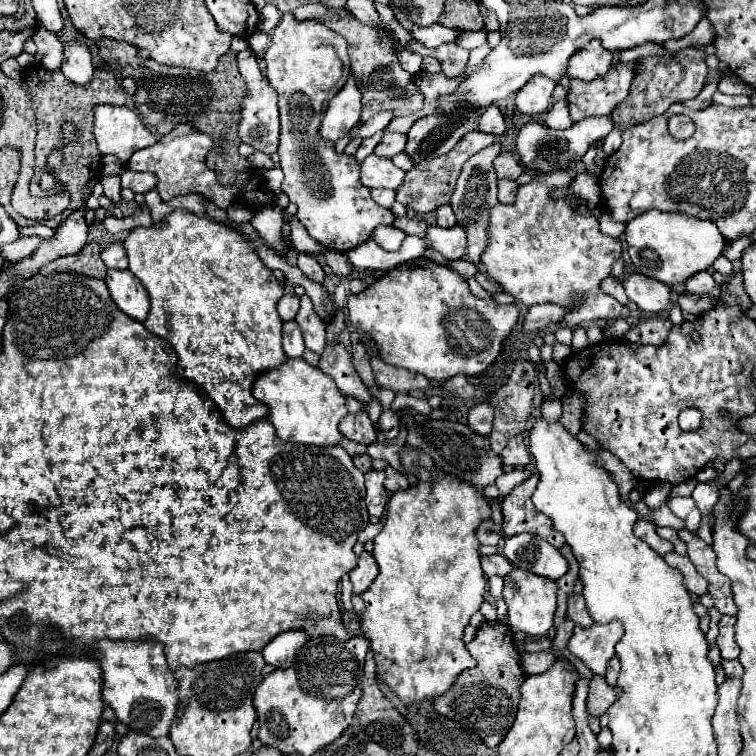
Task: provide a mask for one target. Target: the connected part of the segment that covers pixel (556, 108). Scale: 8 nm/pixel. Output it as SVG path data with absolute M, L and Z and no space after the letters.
M559 100L551 106L551 110L545 114L545 126L553 128L553 130L567 130L571 126L571 118L567 112L567 100Z

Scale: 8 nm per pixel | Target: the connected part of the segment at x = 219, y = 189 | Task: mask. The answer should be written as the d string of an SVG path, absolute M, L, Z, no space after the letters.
M179 124L167 136L163 136L157 144L135 152L131 156L131 160L127 162L127 166L129 166L129 170L135 170L135 172L153 172L159 178L157 190L159 190L159 196L163 202L169 202L173 196L181 196L181 194L201 194L207 200L215 202L219 208L227 208L235 200L235 192L239 192L239 188L243 188L243 184L249 182L249 174L247 172L237 174L235 186L221 186L215 170L207 168L207 164L205 164L205 158L207 158L211 146L213 146L211 136L207 136L199 130L193 130L189 124Z

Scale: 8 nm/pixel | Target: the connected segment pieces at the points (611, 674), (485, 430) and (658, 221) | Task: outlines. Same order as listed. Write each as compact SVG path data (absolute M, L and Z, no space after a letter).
M613 656L611 660L609 660L609 664L607 664L607 674L605 674L605 678L607 678L607 684L617 684L617 678L619 678L619 670L621 670L621 664L619 664L619 656Z
M489 402L477 404L469 410L469 428L479 432L481 436L491 434L491 422L493 422L493 408Z
M649 210L631 222L627 222L625 230L627 240L627 252L637 268L637 272L661 280L663 284L679 284L691 278L693 274L707 270L715 258L721 256L725 238L721 232L717 232L715 224L709 220L699 220L691 216L683 216L677 212L661 212L661 210Z

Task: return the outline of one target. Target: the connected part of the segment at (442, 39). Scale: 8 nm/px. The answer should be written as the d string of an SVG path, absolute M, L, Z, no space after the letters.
M431 24L427 28L413 28L411 38L421 42L425 48L437 48L441 44L457 42L463 32L465 30L461 30L461 28L447 28L443 24Z

